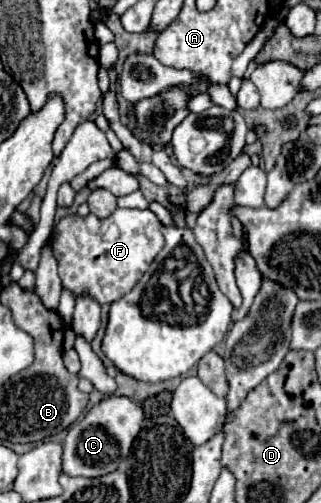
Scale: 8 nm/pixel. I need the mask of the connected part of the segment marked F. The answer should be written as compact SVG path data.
M117 208L105 220L99 220L93 214L89 214L87 218L67 216L55 226L53 242L63 286L69 288L75 296L89 294L99 304L111 304L127 294L135 286L135 282L149 270L151 262L163 246L165 240L161 234L161 222L149 208Z

